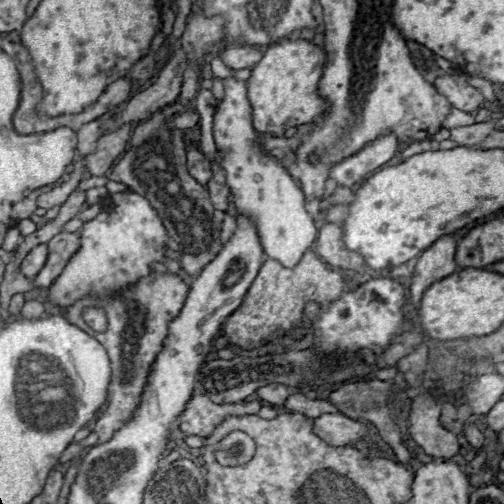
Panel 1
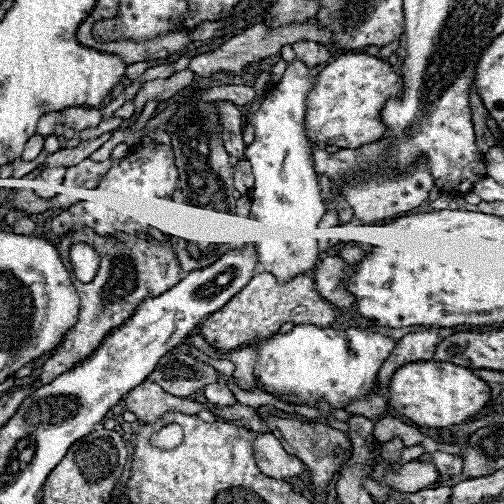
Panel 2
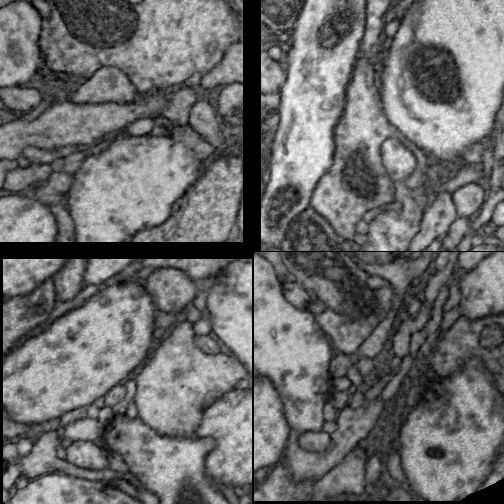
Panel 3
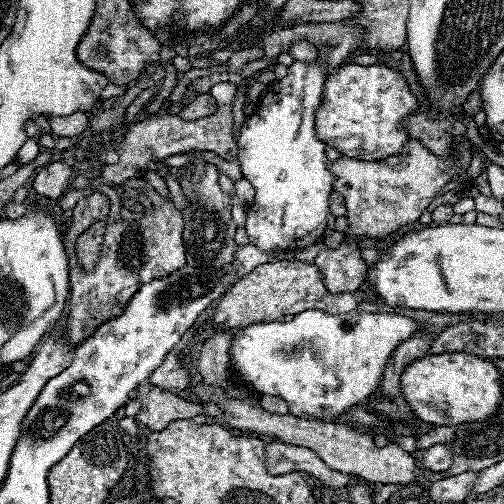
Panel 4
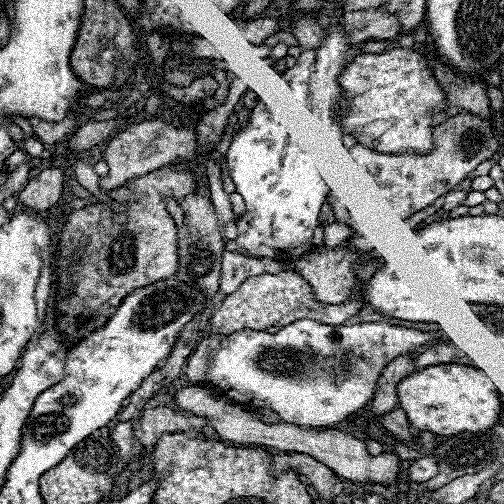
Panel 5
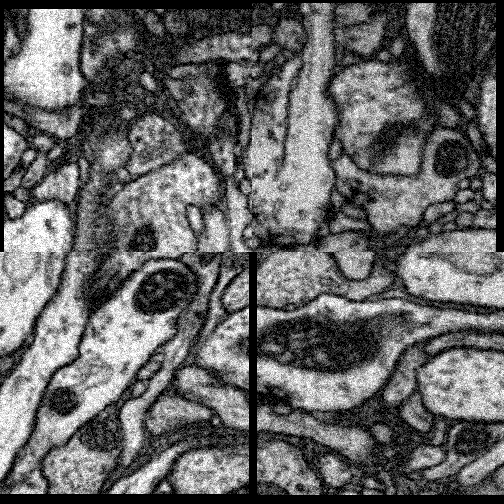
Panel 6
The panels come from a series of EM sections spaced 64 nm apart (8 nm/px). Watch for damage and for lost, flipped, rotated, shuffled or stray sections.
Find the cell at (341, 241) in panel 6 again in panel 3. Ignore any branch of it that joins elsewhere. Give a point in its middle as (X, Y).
(170, 290)

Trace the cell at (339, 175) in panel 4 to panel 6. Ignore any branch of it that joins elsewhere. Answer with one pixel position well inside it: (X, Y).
(389, 202)

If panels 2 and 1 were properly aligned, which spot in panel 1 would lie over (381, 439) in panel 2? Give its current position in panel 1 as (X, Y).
(437, 373)

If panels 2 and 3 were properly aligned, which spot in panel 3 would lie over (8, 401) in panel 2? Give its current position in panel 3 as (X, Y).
(386, 0)

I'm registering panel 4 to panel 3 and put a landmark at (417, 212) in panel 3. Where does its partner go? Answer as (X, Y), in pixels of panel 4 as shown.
(99, 198)

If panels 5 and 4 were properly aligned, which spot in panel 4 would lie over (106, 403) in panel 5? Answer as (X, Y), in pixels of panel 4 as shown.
(117, 393)

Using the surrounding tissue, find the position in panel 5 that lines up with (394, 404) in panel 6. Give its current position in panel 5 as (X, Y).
(382, 420)

